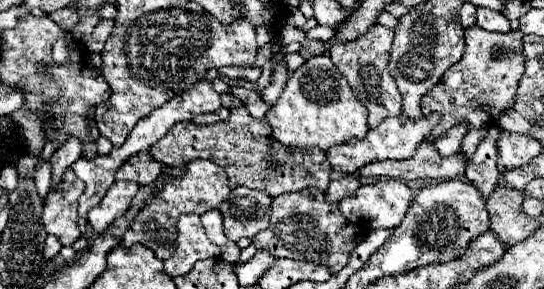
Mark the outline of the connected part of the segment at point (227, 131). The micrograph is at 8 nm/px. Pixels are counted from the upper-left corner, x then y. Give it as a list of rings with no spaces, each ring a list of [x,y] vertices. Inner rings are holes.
[[[245,107],[231,109],[231,121],[219,121],[213,125],[193,125],[179,123],[163,141],[157,141],[151,149],[151,155],[163,165],[183,165],[193,159],[211,159],[215,161],[229,177],[229,187],[245,185],[251,189],[259,189],[269,197],[301,191],[307,187],[317,187],[321,191],[327,189],[331,181],[331,165],[321,149],[299,149],[287,147],[275,141],[271,133],[271,125],[267,121],[253,119]]]

